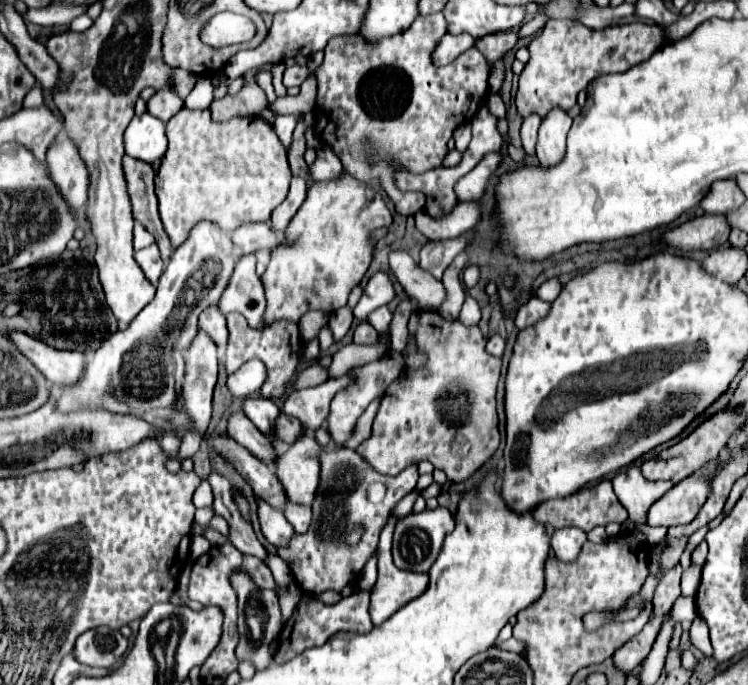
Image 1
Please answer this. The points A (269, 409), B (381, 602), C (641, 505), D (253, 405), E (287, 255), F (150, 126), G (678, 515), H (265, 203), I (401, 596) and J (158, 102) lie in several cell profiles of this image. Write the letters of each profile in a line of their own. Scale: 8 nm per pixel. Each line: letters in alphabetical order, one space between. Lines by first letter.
A D
B I
C
E
F
G
H
J

